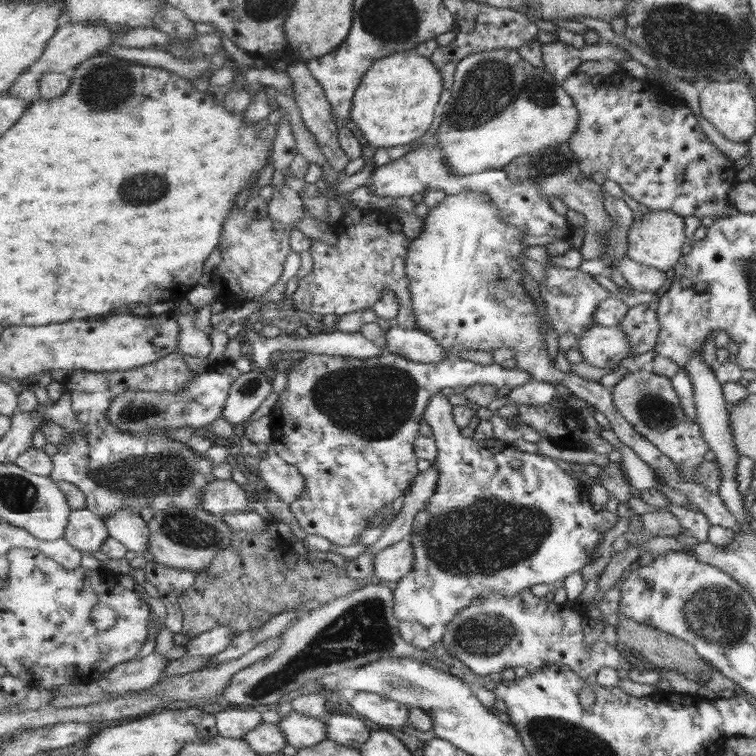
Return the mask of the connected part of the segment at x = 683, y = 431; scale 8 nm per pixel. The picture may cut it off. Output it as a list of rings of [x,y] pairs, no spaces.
[[[643,370],[623,376],[612,391],[619,411],[631,421],[635,429],[651,439],[651,442],[679,465],[683,481],[692,479],[695,467],[703,461],[703,454],[709,450],[709,446],[701,438],[698,424],[689,422],[683,415],[682,403],[671,378],[657,373],[649,374]]]

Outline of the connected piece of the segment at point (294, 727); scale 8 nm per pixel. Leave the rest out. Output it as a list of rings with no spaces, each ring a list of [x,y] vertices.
[[[291,710],[277,724],[285,731],[289,743],[298,748],[309,748],[329,739],[326,716],[309,717],[299,711]]]

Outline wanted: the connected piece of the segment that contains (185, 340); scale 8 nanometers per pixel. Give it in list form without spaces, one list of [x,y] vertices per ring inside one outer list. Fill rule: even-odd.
[[[195,313],[193,315],[175,315],[176,320],[182,326],[180,350],[184,354],[195,356],[195,358],[207,358],[214,348],[212,346],[212,338],[205,332],[195,328],[195,322],[193,322],[194,317]]]

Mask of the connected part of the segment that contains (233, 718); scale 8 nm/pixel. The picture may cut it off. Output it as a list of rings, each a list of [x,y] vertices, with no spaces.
[[[228,709],[216,714],[219,735],[226,738],[244,738],[251,730],[263,723],[261,712],[257,710]]]

